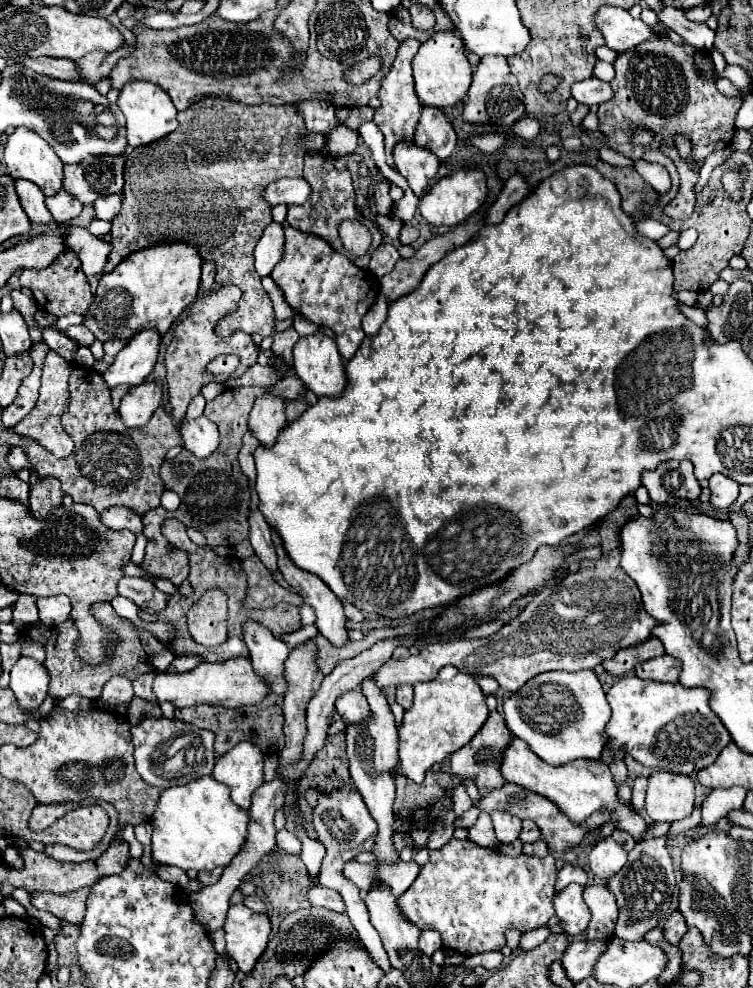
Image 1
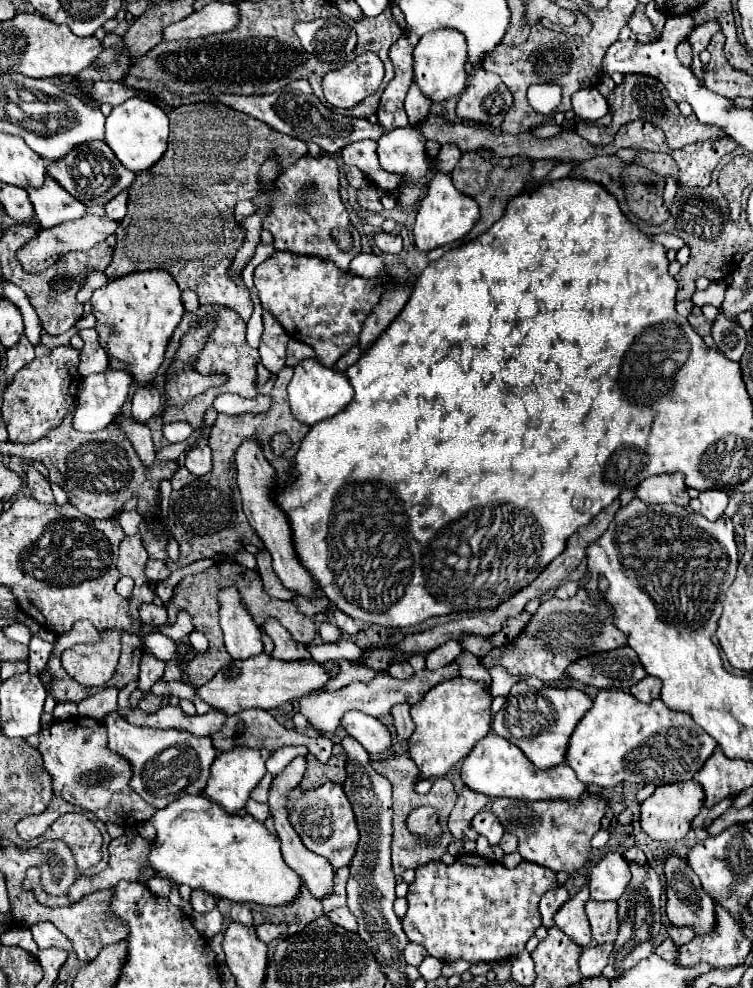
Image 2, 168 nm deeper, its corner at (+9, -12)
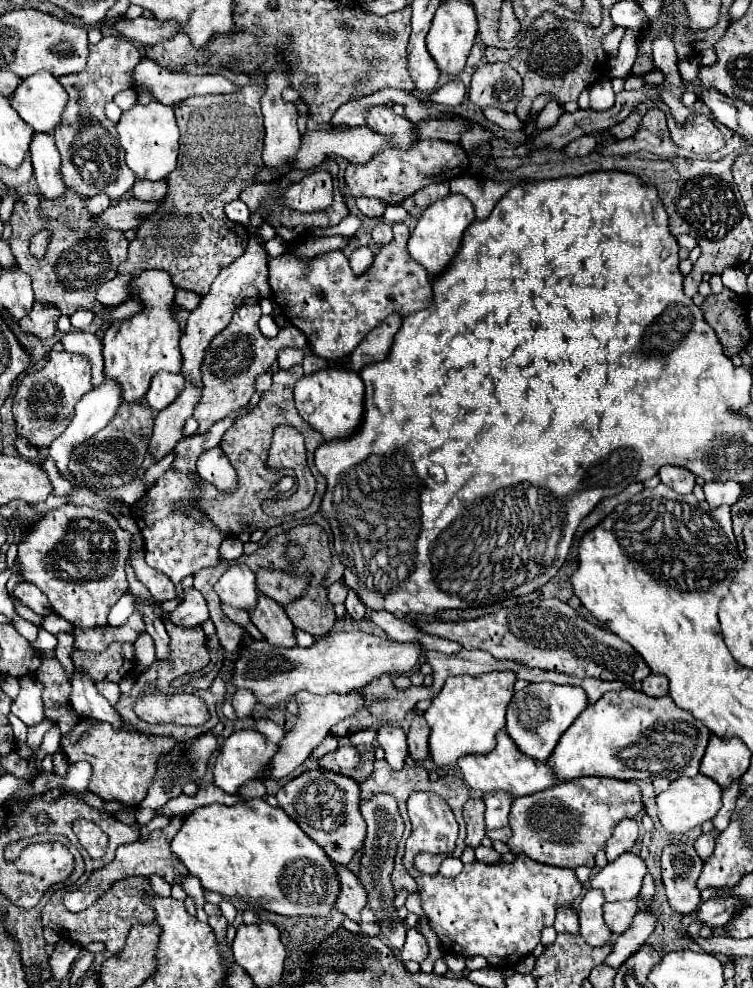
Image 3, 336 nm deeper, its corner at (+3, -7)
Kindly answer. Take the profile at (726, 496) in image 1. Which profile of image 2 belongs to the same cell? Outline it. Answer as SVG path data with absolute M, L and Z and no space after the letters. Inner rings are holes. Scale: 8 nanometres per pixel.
M711 490L711 492L701 492L699 500L701 500L701 514L713 522L725 512L729 498L727 498L727 492Z

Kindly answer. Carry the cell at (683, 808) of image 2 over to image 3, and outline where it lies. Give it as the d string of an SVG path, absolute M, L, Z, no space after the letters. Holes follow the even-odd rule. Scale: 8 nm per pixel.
M681 777L669 785L667 791L657 795L657 809L659 809L659 821L665 831L669 833L687 833L689 829L705 823L707 819L713 819L715 813L721 809L721 787L705 777Z

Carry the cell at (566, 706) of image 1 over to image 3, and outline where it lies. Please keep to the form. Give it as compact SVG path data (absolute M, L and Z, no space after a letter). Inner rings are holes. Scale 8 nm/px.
M529 683L523 691L517 691L507 707L507 733L517 747L537 761L547 761L557 747L561 735L587 707L587 693L581 687L553 685L553 683Z

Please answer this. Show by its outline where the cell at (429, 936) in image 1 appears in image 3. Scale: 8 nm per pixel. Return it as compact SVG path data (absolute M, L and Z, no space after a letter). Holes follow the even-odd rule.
M409 929L407 931L407 941L405 941L399 957L403 961L417 961L417 963L421 963L427 955L429 955L427 939L417 929Z

